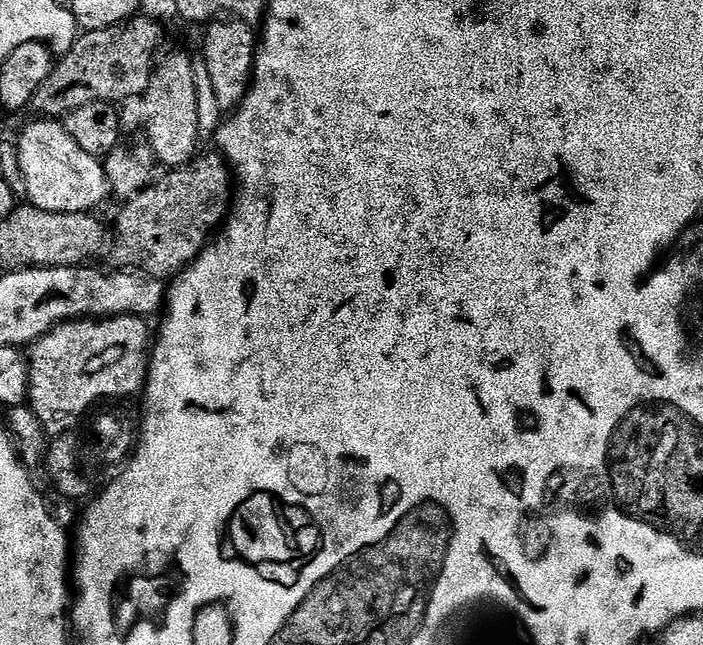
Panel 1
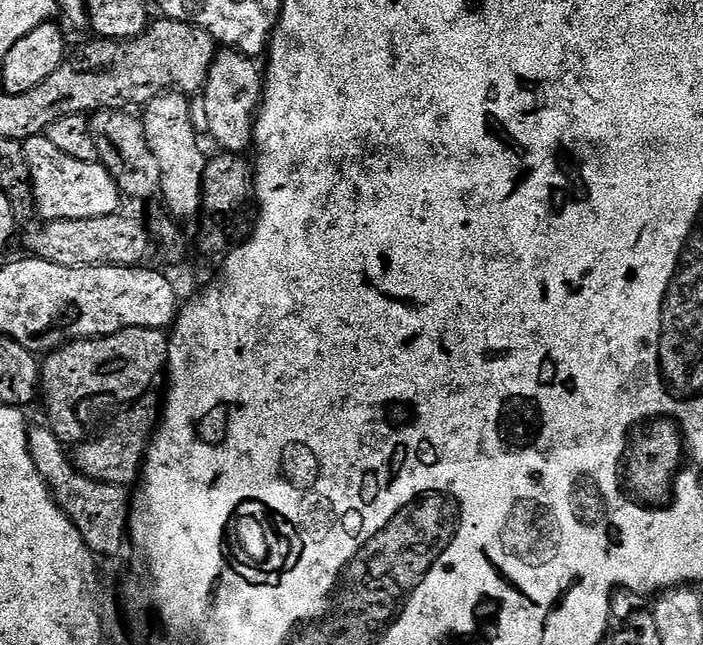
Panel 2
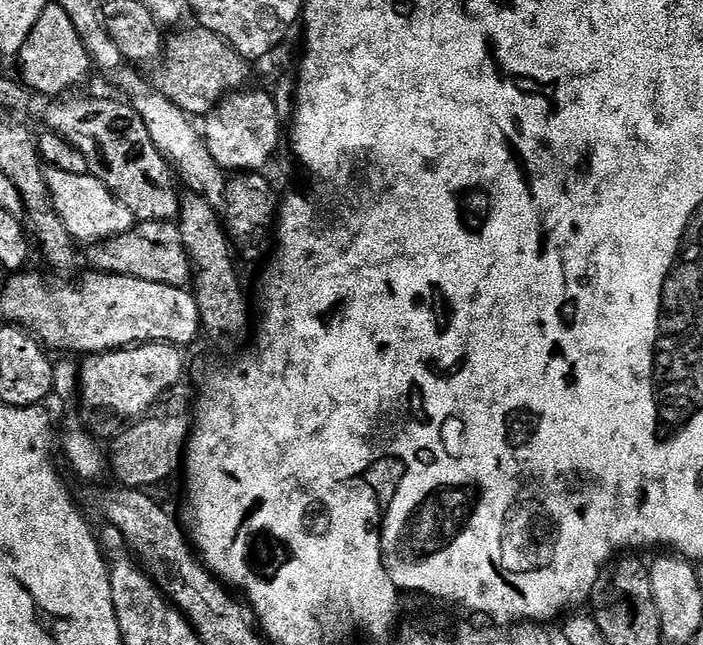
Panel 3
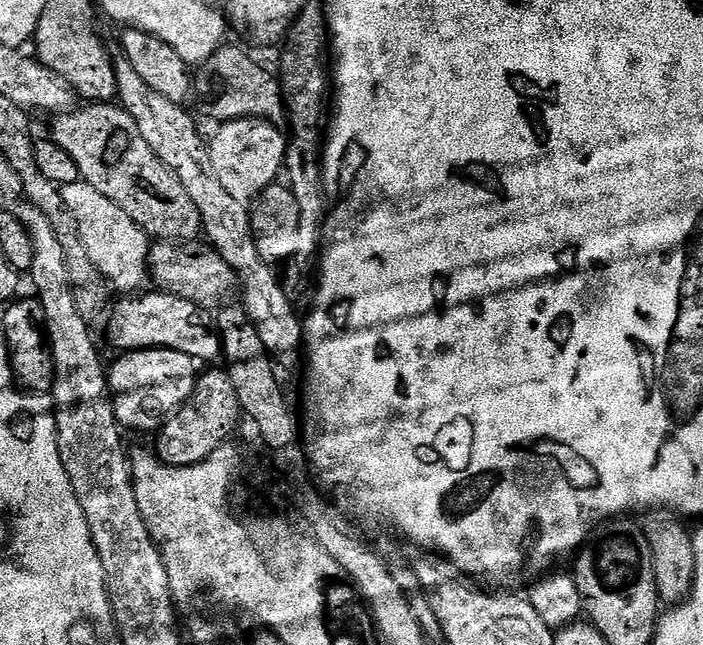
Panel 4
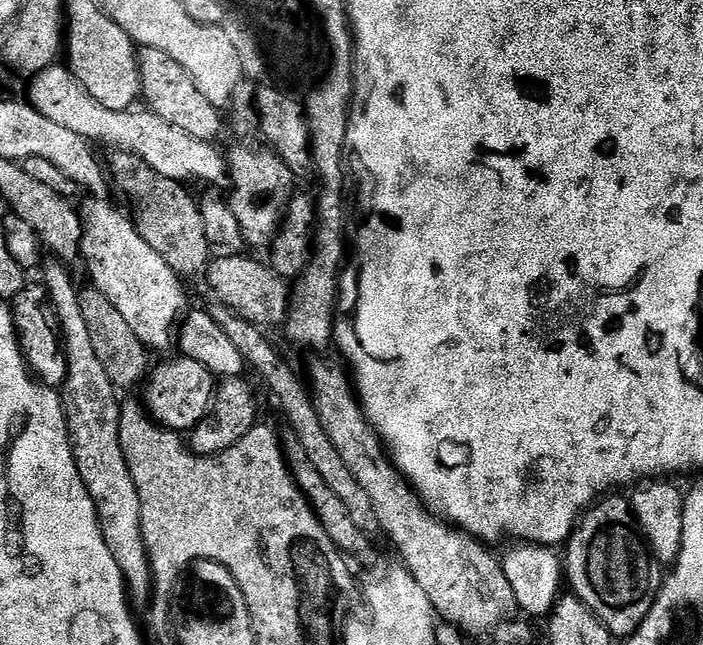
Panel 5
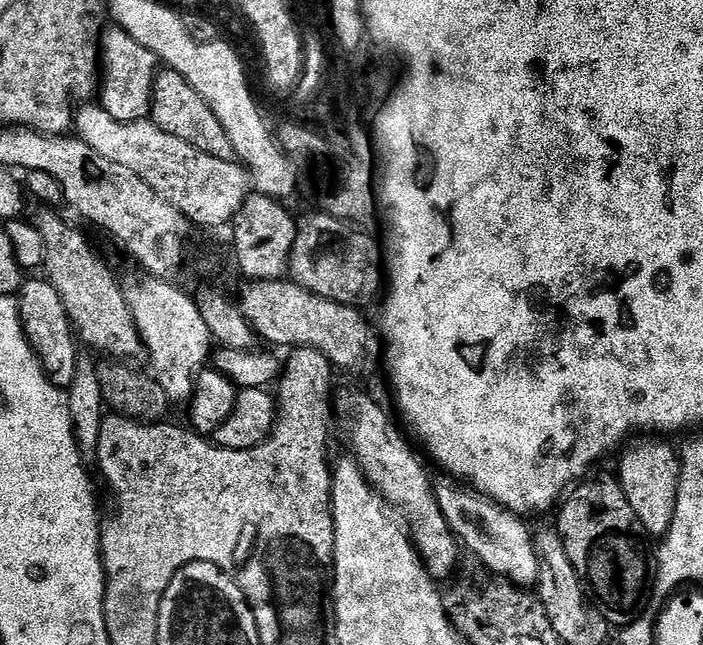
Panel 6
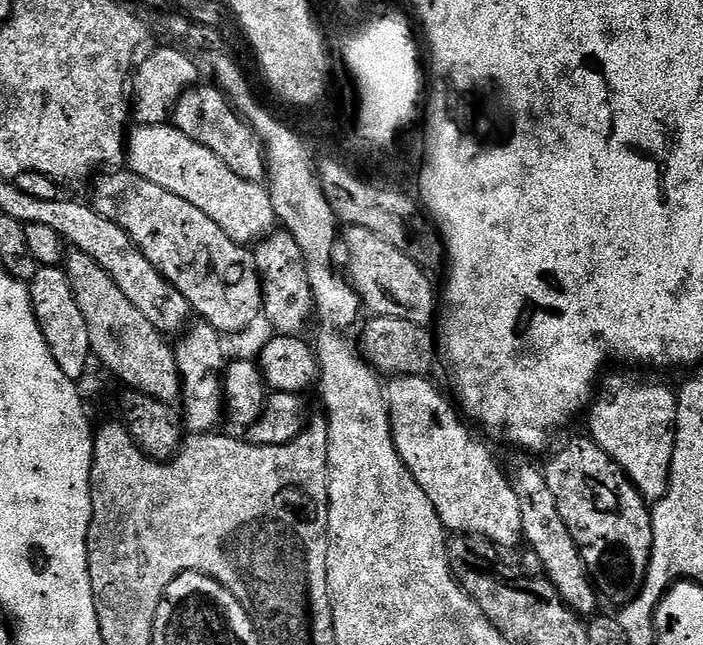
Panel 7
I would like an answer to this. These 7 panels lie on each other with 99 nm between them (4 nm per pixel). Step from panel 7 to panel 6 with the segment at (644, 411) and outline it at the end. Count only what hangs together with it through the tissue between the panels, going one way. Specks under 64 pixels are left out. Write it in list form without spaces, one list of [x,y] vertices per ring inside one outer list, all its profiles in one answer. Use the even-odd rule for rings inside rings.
[[[644,439],[648,440],[634,445],[633,448],[625,447],[619,453],[621,456],[618,479],[626,494],[626,502],[630,502],[630,510],[634,510],[634,514],[641,526],[644,527],[645,533],[652,538],[655,536],[663,538],[670,530],[670,522],[674,522],[674,512],[678,502],[680,452],[677,449],[672,449],[664,441],[667,439]]]

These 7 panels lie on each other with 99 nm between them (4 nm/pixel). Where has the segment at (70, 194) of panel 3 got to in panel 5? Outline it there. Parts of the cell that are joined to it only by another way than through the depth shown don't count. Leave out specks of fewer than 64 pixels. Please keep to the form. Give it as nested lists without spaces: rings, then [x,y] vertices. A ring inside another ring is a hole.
[[[92,198],[82,208],[84,233],[80,250],[83,259],[88,259],[91,283],[110,298],[114,310],[126,318],[130,330],[134,330],[145,348],[164,352],[171,344],[173,347],[178,321],[186,312],[181,277],[170,270],[170,266],[166,266],[166,258],[162,258],[162,254],[150,247],[142,234],[138,234],[135,223],[129,217],[127,220],[118,209],[100,199],[104,198]]]

